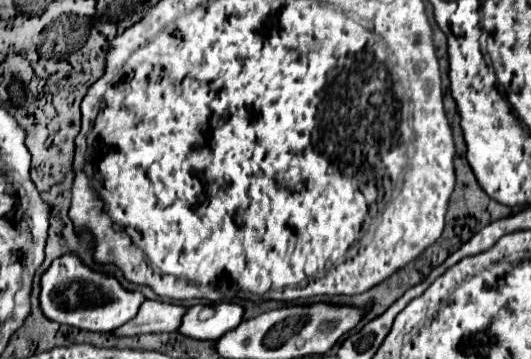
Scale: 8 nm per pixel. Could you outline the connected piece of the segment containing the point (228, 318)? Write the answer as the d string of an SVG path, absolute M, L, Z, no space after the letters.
M236 303L194 305L186 311L180 331L186 337L218 341L224 333L236 329L244 319L244 307Z

